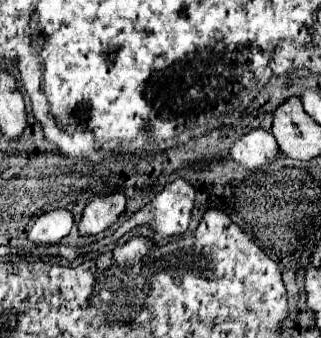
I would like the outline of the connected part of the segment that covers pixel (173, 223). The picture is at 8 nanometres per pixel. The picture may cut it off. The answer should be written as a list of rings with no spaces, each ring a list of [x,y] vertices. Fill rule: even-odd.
[[[179,178],[167,184],[165,190],[159,192],[145,208],[131,214],[127,222],[120,226],[113,236],[117,240],[137,226],[149,226],[163,238],[181,236],[189,226],[193,200],[195,200],[195,188]]]

